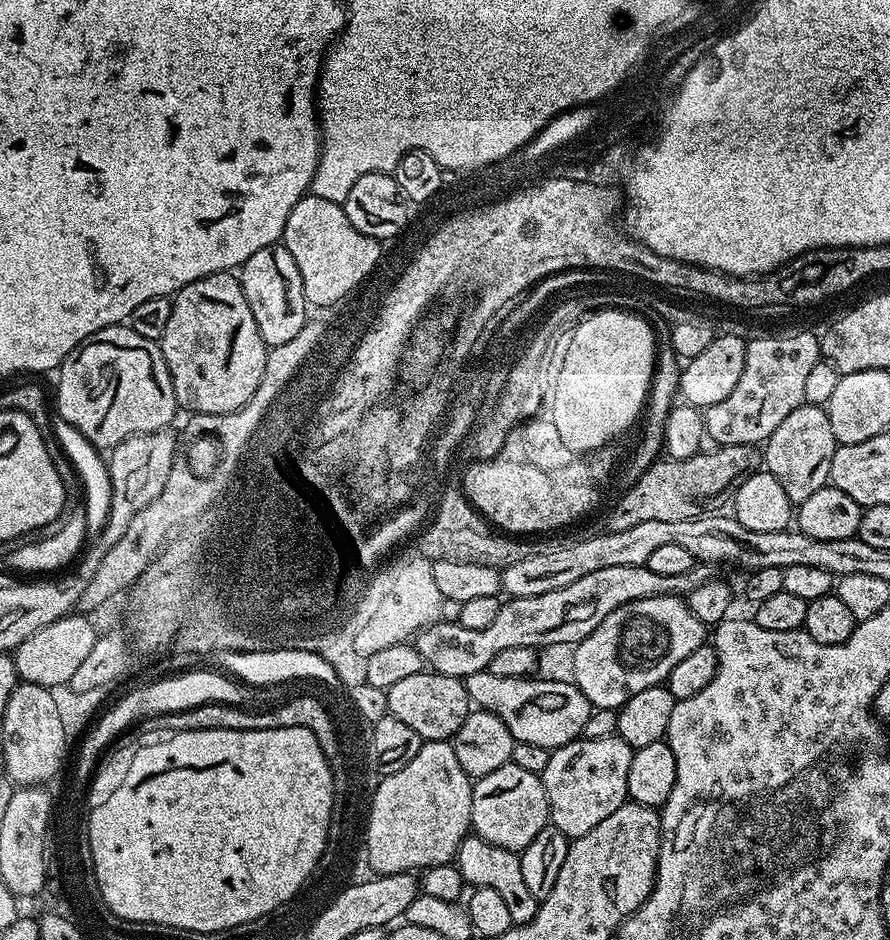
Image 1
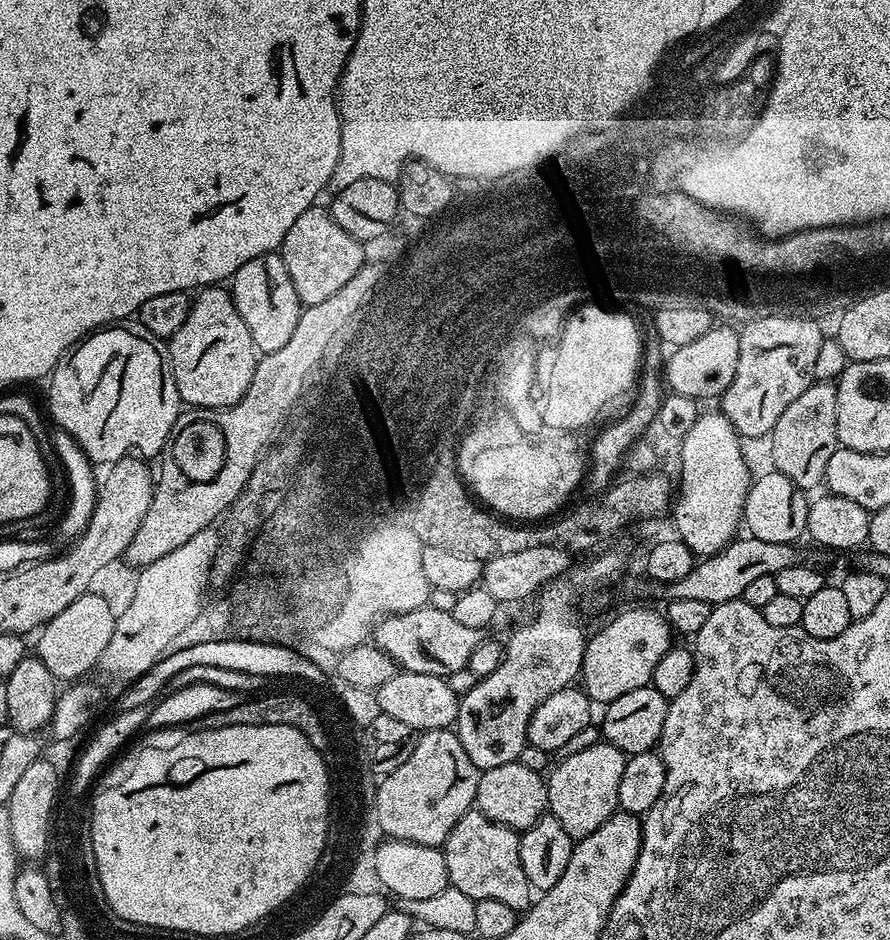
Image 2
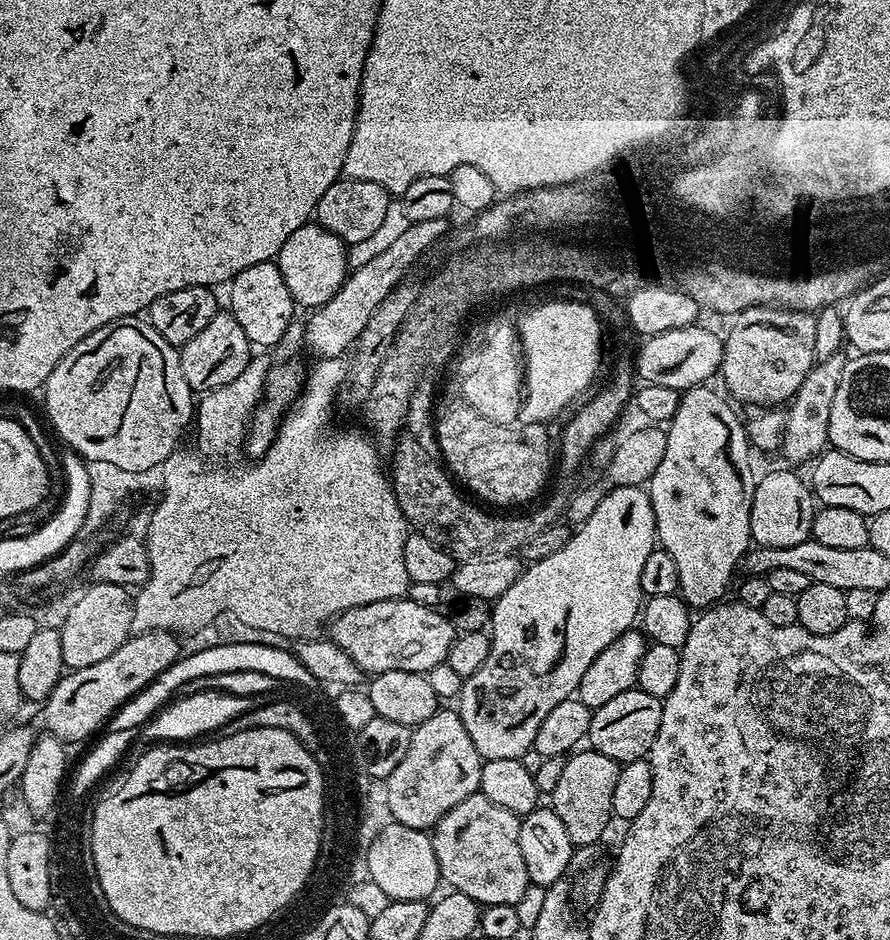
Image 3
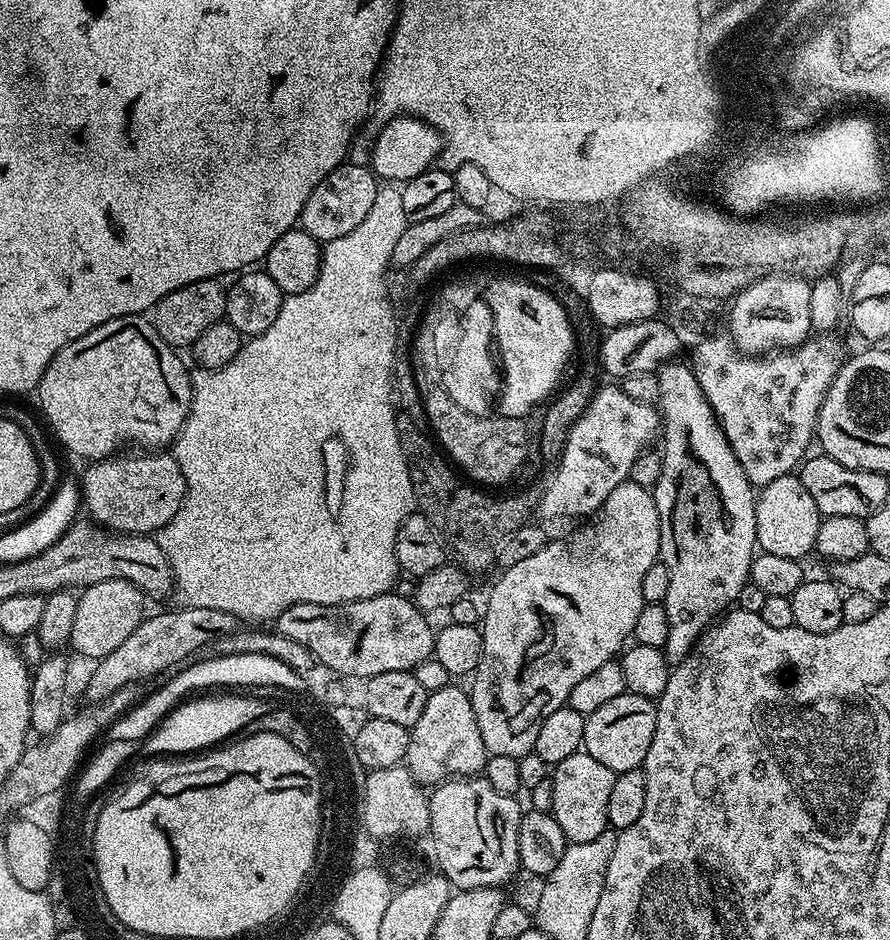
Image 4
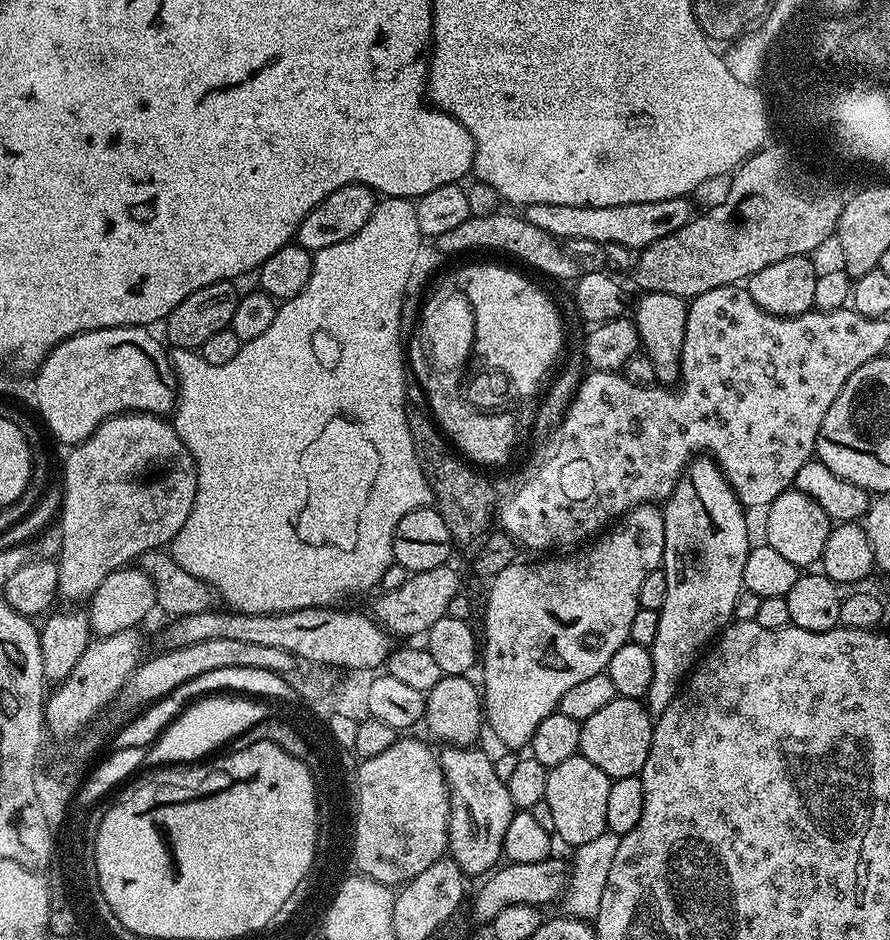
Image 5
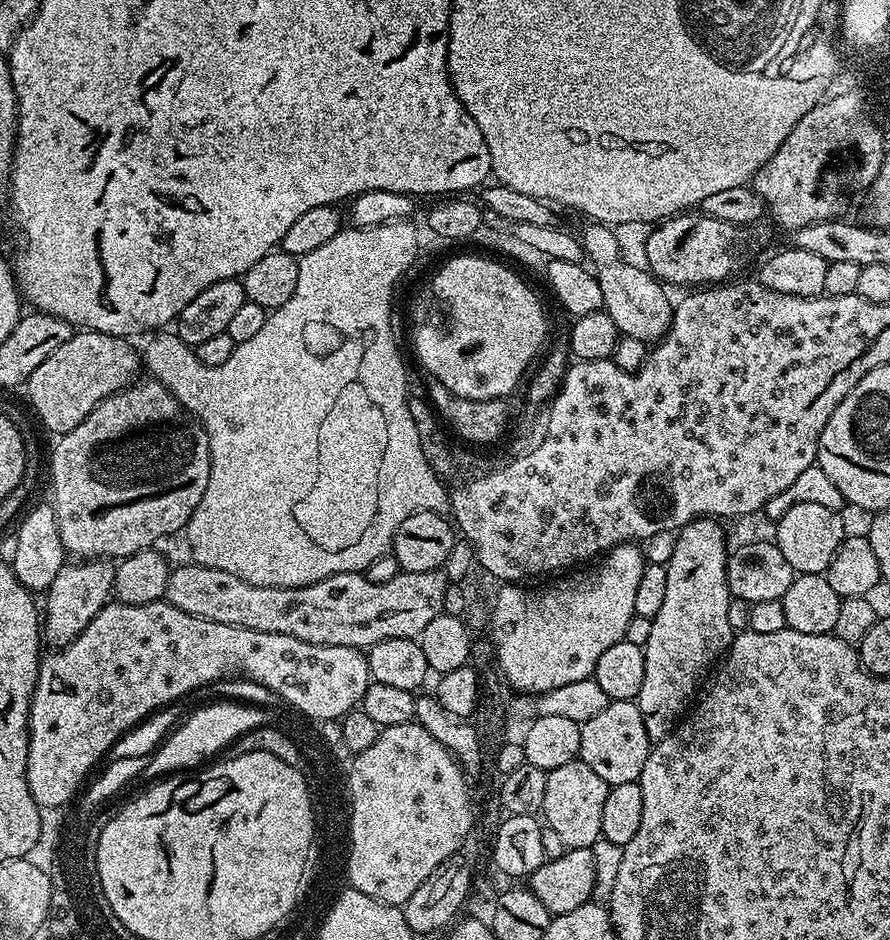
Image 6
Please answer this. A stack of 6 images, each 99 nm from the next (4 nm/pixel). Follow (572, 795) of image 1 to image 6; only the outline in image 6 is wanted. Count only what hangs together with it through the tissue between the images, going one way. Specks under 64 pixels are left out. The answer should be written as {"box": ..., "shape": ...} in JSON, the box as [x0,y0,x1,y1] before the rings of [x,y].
{"box":[542,758,609,849],"shape":[[[579,758],[548,772],[542,820],[562,837],[565,849],[592,848],[601,839],[602,806],[606,806],[609,787],[609,784],[602,782],[602,778],[598,778],[598,774],[594,774],[594,770],[590,770],[590,766],[586,766],[586,762]]]}

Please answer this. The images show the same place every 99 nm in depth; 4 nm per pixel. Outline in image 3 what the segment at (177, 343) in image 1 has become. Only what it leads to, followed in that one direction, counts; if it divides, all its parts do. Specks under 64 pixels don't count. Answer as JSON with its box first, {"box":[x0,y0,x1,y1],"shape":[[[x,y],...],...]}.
{"box":[179,310,253,394],"shape":[[[220,310],[198,334],[194,334],[194,338],[190,338],[190,342],[186,342],[179,349],[182,374],[186,374],[186,382],[193,393],[207,394],[214,388],[234,382],[234,378],[238,378],[238,374],[246,370],[253,352],[253,345],[246,338],[246,330],[238,326],[231,311]]]}

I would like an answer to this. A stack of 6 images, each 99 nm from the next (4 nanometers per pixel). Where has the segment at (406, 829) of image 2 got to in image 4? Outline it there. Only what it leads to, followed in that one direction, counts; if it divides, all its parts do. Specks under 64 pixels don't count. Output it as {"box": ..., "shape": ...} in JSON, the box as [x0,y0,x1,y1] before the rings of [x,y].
{"box":[406,682,490,786],"shape":[[[449,682],[445,688],[428,693],[428,701],[418,717],[418,722],[411,726],[410,746],[406,757],[406,767],[412,777],[421,786],[443,784],[449,778],[472,778],[483,773],[484,766],[490,755],[488,747],[482,742],[482,734],[478,730],[478,722],[474,718],[472,697],[467,691],[455,688],[455,683]]]}

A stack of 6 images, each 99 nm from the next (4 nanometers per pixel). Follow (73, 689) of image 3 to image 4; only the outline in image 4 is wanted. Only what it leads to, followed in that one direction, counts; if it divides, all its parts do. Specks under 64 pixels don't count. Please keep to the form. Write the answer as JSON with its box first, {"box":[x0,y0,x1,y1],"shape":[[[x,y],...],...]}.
{"box":[88,606,237,702],"shape":[[[210,606],[179,607],[172,608],[169,612],[160,612],[157,616],[149,615],[141,620],[130,638],[126,638],[126,642],[118,646],[118,650],[98,661],[93,667],[96,669],[93,670],[92,677],[88,680],[89,701],[103,702],[118,690],[139,685],[139,680],[148,680],[151,676],[163,677],[189,658],[195,657],[199,648],[212,643],[215,645],[221,638],[237,631],[236,616],[226,614],[226,610],[210,610]]]}

